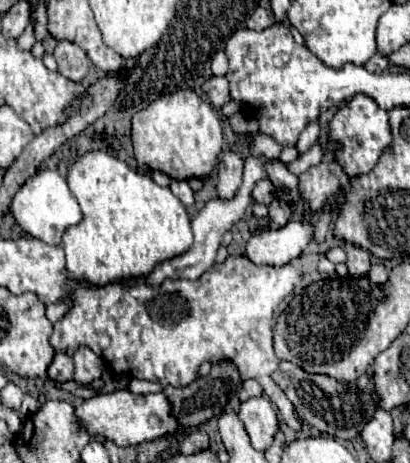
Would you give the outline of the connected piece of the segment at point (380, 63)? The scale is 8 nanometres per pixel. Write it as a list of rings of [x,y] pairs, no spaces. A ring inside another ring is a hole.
[[[375,53],[375,55],[365,63],[365,69],[367,69],[367,71],[373,71],[373,73],[385,71],[387,67],[389,67],[389,59],[383,57],[383,55],[379,55],[379,53]]]

